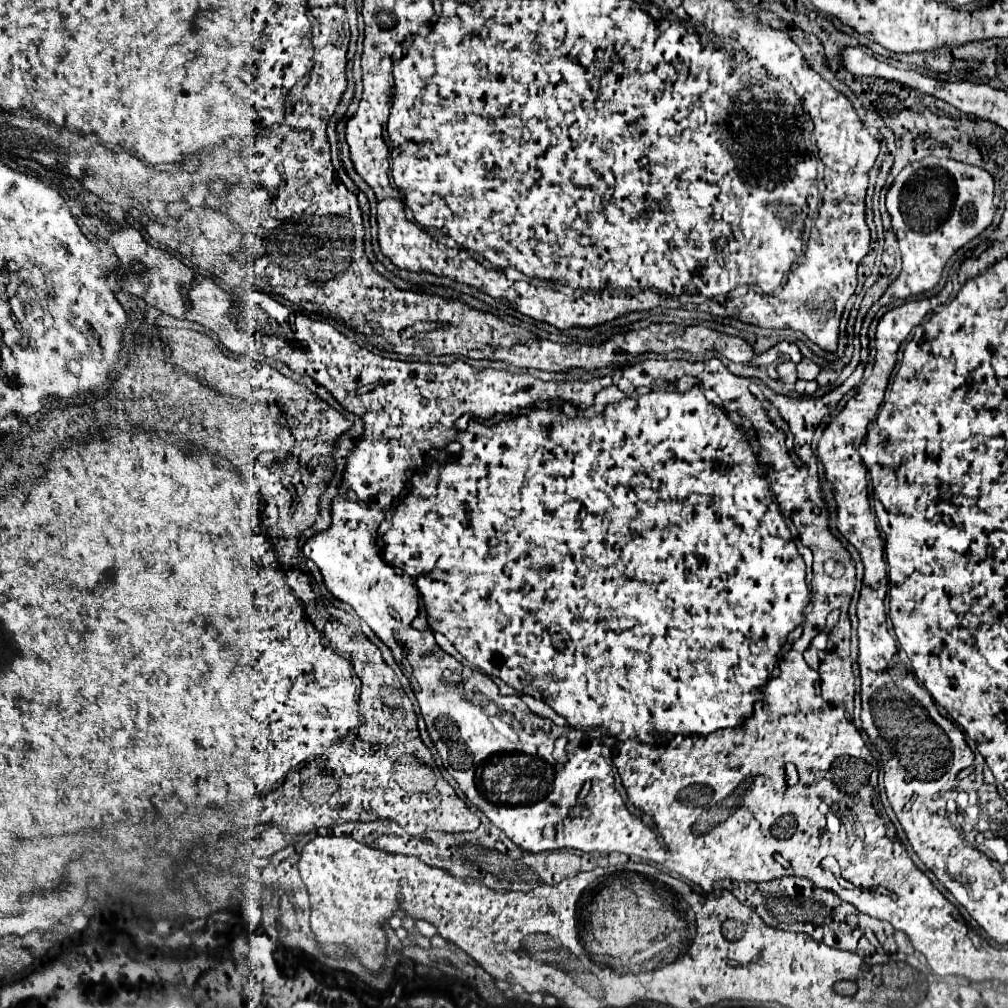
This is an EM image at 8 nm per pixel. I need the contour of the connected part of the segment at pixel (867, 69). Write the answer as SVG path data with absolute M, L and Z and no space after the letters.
M849 47L841 53L843 65L857 76L875 77L875 69L879 67L879 61L873 56L865 55L860 48Z

